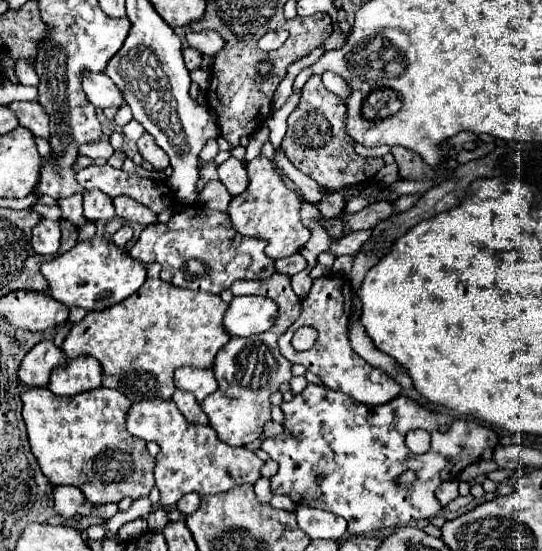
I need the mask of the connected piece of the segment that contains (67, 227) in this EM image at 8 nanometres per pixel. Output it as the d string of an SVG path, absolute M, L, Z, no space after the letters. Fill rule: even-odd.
M66 219L60 221L60 229L62 229L62 235L64 235L62 249L70 249L70 247L74 247L74 245L76 245L76 237L78 237L78 229L76 229L70 221L66 221Z

